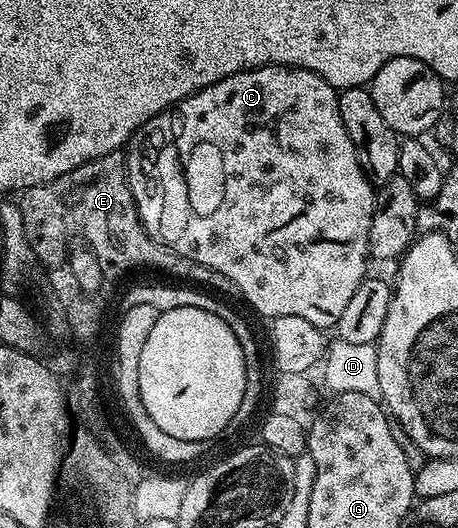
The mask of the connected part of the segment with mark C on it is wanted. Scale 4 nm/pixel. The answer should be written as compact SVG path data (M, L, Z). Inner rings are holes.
M255 66L253 70L231 74L202 88L197 94L190 95L172 109L164 110L142 124L126 147L126 157L128 184L141 224L147 228L156 226L159 241L172 253L181 259L188 258L189 263L216 269L234 280L239 297L245 298L264 318L275 320L298 316L321 328L335 327L338 316L342 316L346 309L346 303L353 298L358 284L362 284L369 273L368 229L376 207L373 183L364 175L354 144L346 132L346 124L342 124L337 87L326 84L322 76L301 70L298 66Z

